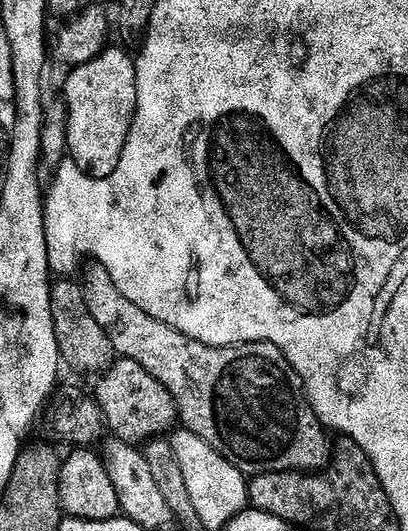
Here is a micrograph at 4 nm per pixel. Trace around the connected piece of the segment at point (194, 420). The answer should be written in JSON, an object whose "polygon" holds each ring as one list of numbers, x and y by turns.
{"polygon":[[94,269,86,279,83,279,83,286,85,288,85,300,91,309,91,317,95,317,95,321,99,321,99,329,103,329,103,333,107,333,107,337,111,337,111,345,116,349,118,356,143,365,143,369,147,369,147,373,151,373,151,377,155,377,155,381,163,384,175,401,180,426,184,430,195,433,195,437,203,437,203,441,207,441,207,445,211,445,223,458,231,461,231,465,235,465,235,469,239,469,242,475,252,477,263,473,283,473,285,471,321,473,330,466,335,455,335,447,329,444,330,432,322,427,317,420,317,414,313,404,309,401,309,394,305,392,305,386,299,377,299,373,295,373,295,369,289,364,285,354,275,345,270,343,240,343,238,347,208,347,183,333,179,333,179,329,151,317,151,313,143,313,143,309,139,305,135,305,135,301,127,301,127,297,123,297,117,283,111,281,111,277,105,271]]}

